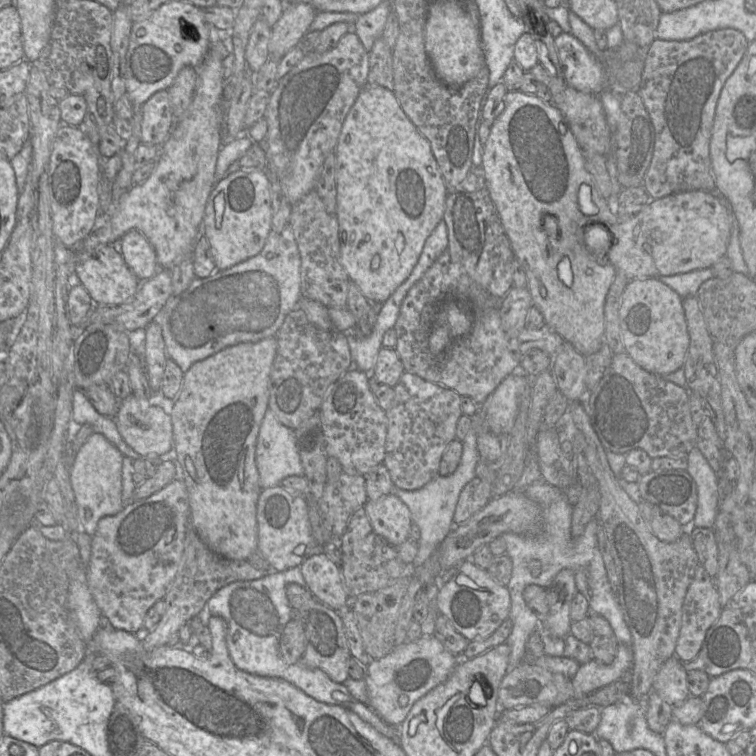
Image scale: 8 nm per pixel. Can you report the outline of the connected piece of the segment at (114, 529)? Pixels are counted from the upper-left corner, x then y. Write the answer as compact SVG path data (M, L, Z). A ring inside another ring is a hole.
M176 477L163 489L155 494L145 498L136 500L130 504L124 506L124 508L114 514L102 517L97 524L95 533L91 536L91 554L90 559L85 567L86 579L89 590L102 613L103 619L112 627L130 633L137 633L143 629L144 619L148 610L158 601L164 599L169 587L174 581L178 572L179 566L182 562L184 552L184 540L188 523L190 522L190 504L189 494L185 482L180 478Z

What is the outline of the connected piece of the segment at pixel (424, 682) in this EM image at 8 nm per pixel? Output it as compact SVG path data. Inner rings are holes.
M422 636L417 641L407 641L395 647L381 659L374 659L366 668L368 705L385 723L400 725L413 705L429 691L443 683L453 672L459 658L445 649L435 636ZM405 695L408 702L400 706L399 697Z

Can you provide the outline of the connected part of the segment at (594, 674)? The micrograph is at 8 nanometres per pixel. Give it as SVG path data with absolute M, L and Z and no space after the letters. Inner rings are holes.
M619 644L614 661L610 664L595 659L579 666L571 679L574 697L582 697L622 677L628 677L633 662L632 644Z

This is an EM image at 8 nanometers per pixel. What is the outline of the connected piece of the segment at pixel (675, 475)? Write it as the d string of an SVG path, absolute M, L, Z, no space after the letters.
M651 470L640 476L633 491L680 524L693 522L698 502L697 486L686 470Z

